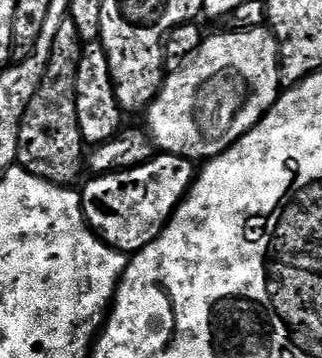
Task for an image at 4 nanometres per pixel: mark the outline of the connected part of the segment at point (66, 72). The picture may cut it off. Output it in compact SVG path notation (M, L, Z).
M67 17L65 24L53 39L53 56L49 56L49 68L45 68L45 80L41 88L29 100L29 108L21 120L19 129L18 165L57 186L74 187L79 173L83 170L83 150L85 143L81 128L77 124L77 66L84 48L82 36L77 32L77 24Z

